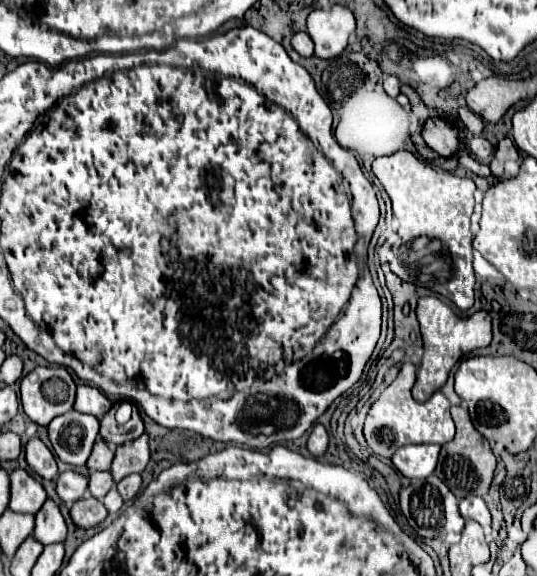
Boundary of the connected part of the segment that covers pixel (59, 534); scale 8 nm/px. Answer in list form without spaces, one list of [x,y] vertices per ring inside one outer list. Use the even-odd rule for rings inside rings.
[[[47,499],[39,513],[35,515],[35,531],[33,535],[43,541],[43,545],[51,543],[61,543],[67,535],[67,525],[65,519],[59,511],[59,505],[53,499]]]

